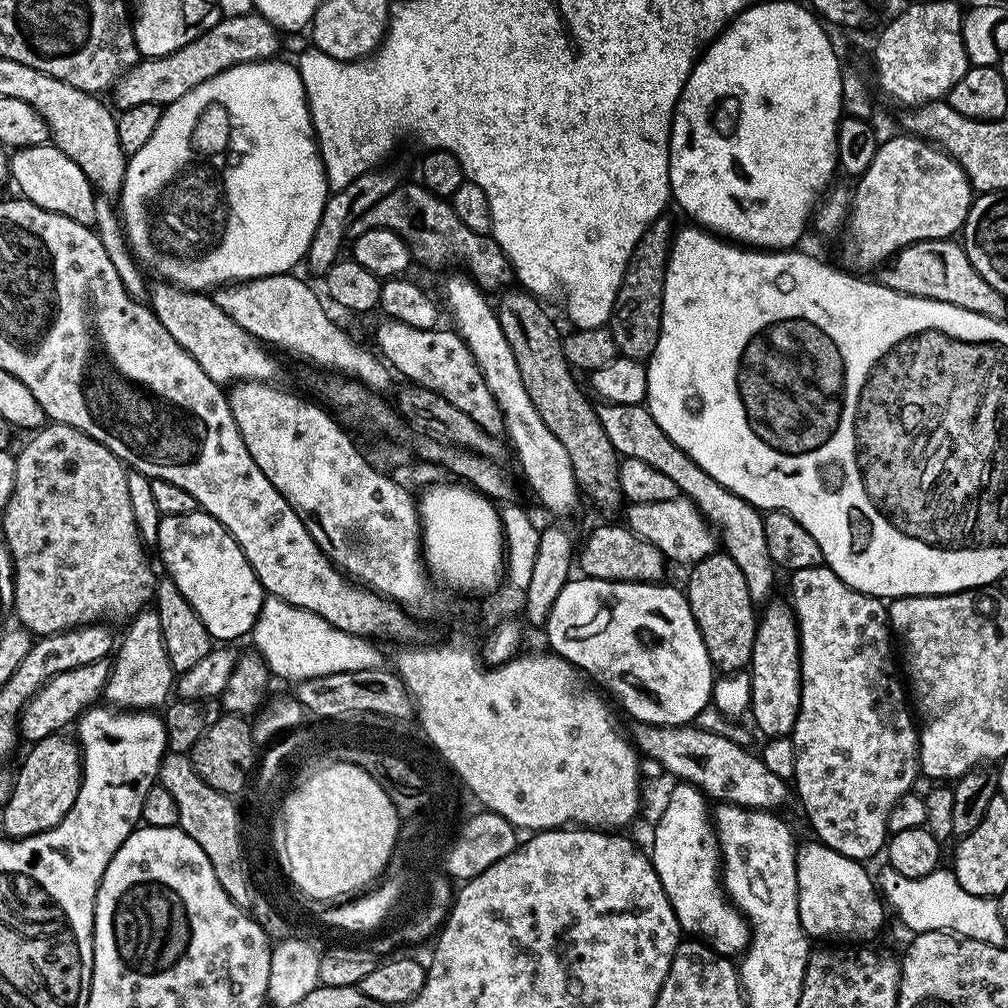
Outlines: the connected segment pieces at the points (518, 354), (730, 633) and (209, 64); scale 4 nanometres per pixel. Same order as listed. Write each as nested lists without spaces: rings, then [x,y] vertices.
[[[504,290],[499,293],[500,304],[495,305],[496,317],[502,326],[502,334],[506,334],[506,342],[510,342],[510,350],[514,354],[514,362],[518,362],[518,374],[522,374],[522,386],[526,386],[526,394],[530,394],[530,402],[534,402],[534,410],[538,410],[538,418],[546,422],[546,430],[566,446],[566,454],[570,454],[570,466],[574,470],[576,487],[580,489],[583,499],[601,508],[604,512],[612,512],[622,504],[620,483],[618,482],[618,453],[606,438],[606,430],[602,430],[600,413],[593,401],[587,400],[579,386],[576,385],[574,369],[564,357],[562,332],[556,329],[552,316],[543,308],[541,301],[527,290],[512,292]]]
[[[717,550],[711,552],[705,560],[691,565],[689,572],[692,573],[688,576],[688,588],[686,587],[688,605],[694,614],[694,622],[702,634],[702,642],[706,646],[706,654],[710,658],[713,669],[720,674],[735,674],[745,671],[752,663],[758,608],[752,603],[750,590],[746,586],[746,578],[742,578],[742,570],[738,570],[734,558],[730,558],[727,552]]]
[[[259,14],[224,16],[212,29],[206,30],[196,40],[164,57],[141,58],[129,68],[114,85],[117,109],[130,106],[173,104],[182,94],[190,94],[194,86],[202,86],[210,78],[230,70],[235,64],[254,64],[271,60],[280,48],[281,33],[267,18]]]

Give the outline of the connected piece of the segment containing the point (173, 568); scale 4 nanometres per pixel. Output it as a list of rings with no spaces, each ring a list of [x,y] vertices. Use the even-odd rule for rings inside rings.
[[[197,510],[181,516],[161,516],[158,526],[158,538],[155,547],[160,548],[160,556],[168,567],[167,575],[176,583],[178,590],[194,606],[198,618],[206,626],[206,630],[216,642],[236,642],[239,636],[247,637],[260,616],[260,611],[266,599],[264,587],[254,574],[250,562],[246,562],[246,554],[234,542],[231,534],[210,515],[209,512]]]

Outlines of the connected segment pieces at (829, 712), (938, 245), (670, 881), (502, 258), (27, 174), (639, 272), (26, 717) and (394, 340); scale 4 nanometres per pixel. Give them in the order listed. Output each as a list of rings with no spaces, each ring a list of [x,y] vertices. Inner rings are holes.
[[[827,566],[818,568],[807,568],[791,573],[792,581],[788,584],[788,592],[792,595],[790,607],[796,615],[796,625],[800,631],[800,713],[796,719],[796,725],[791,734],[792,745],[796,748],[796,774],[794,777],[794,792],[800,795],[800,804],[816,831],[815,839],[825,844],[830,850],[845,855],[854,861],[868,862],[871,856],[881,855],[886,841],[890,835],[888,830],[888,815],[898,802],[910,791],[912,784],[918,777],[918,765],[920,762],[920,737],[918,735],[918,724],[910,711],[910,700],[906,695],[905,685],[896,676],[891,676],[888,671],[892,668],[892,652],[894,656],[894,636],[890,631],[888,623],[888,609],[885,601],[879,596],[871,596],[865,592],[854,590],[834,570]]]
[[[955,239],[919,241],[908,245],[887,261],[879,272],[879,283],[896,292],[946,302],[950,306],[958,306],[962,310],[977,312],[995,320],[1005,319],[1006,297],[994,290],[994,286],[990,286],[990,282],[986,282],[978,270],[974,270],[970,258]]]
[[[677,783],[670,802],[654,830],[650,859],[664,887],[666,898],[676,915],[676,923],[695,938],[713,948],[720,956],[736,958],[748,946],[750,929],[742,913],[724,894],[720,846],[716,843],[710,804],[693,784]]]
[[[419,182],[401,183],[390,194],[378,198],[366,214],[356,219],[355,227],[385,228],[400,235],[411,252],[417,265],[429,264],[432,268],[444,268],[447,264],[464,264],[463,271],[480,285],[481,289],[496,288],[504,290],[513,283],[514,273],[508,263],[504,251],[496,245],[491,235],[475,232],[462,222],[458,222],[458,214],[454,214],[451,203],[447,199],[435,196]]]
[[[51,142],[17,148],[8,162],[11,183],[20,187],[19,195],[42,210],[62,214],[79,224],[91,225],[96,216],[96,198],[92,181]]]
[[[667,215],[657,216],[655,222],[644,231],[644,237],[638,242],[638,246],[634,246],[634,254],[630,254],[628,259],[622,286],[618,286],[612,316],[607,323],[616,343],[617,353],[641,362],[646,362],[651,358],[660,337],[664,270],[674,235],[674,227],[672,228],[668,219]]]
[[[107,659],[98,662],[90,662],[86,666],[78,666],[74,670],[66,670],[50,682],[43,684],[39,690],[28,700],[18,721],[18,732],[28,742],[35,742],[55,736],[65,731],[64,727],[75,725],[80,717],[93,707],[103,697],[104,687],[108,681],[110,664]],[[97,699],[97,700],[96,700]]]
[[[387,318],[381,321],[376,328],[375,351],[397,373],[400,371],[405,381],[421,384],[426,390],[434,390],[434,394],[442,394],[446,402],[458,406],[462,414],[474,418],[474,422],[492,436],[500,436],[504,432],[502,410],[496,404],[494,394],[490,394],[480,367],[459,332],[445,326],[419,328]]]

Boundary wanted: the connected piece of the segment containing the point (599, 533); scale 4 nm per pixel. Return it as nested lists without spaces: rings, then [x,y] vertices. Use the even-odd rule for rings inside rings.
[[[604,524],[596,528],[578,548],[578,568],[590,580],[617,580],[627,584],[655,584],[663,581],[664,555],[650,542],[620,524]]]

